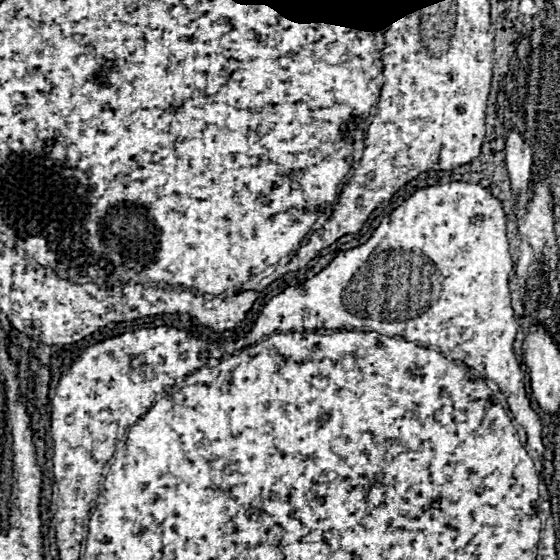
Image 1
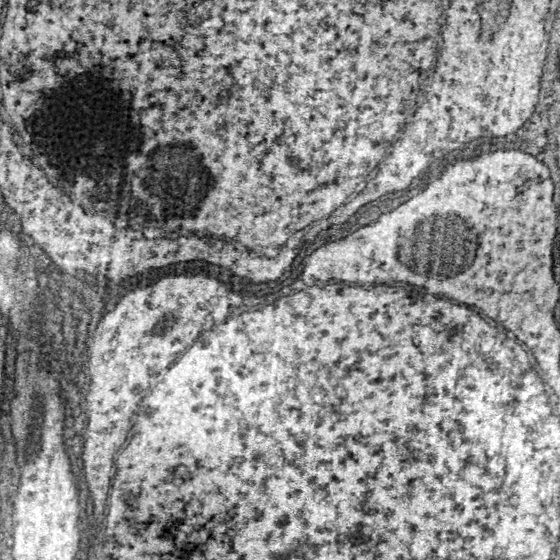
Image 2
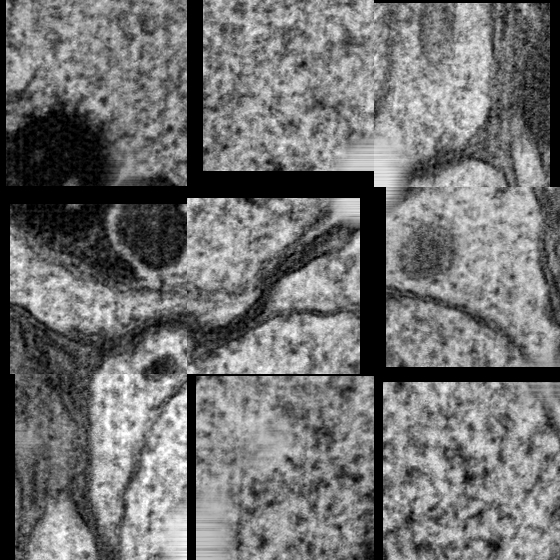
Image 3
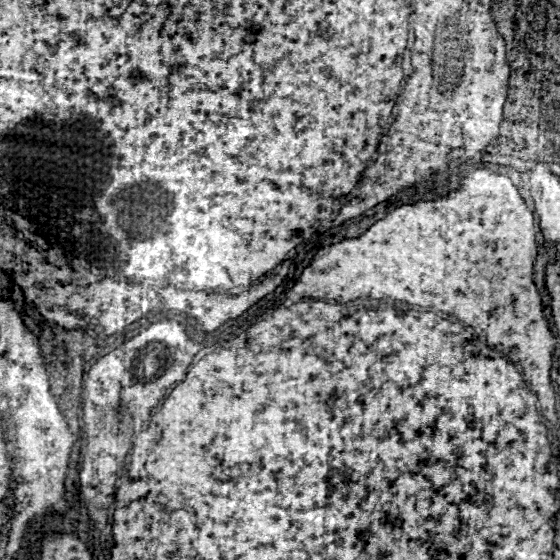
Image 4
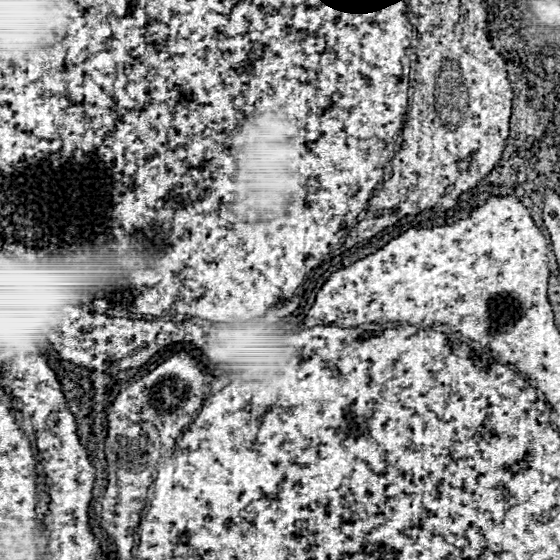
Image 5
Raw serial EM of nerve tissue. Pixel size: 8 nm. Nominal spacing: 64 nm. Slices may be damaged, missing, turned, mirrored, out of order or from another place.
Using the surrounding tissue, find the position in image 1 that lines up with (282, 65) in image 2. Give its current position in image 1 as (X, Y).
(230, 117)

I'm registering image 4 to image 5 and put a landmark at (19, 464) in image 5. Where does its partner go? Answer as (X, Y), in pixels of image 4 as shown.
(1, 427)

